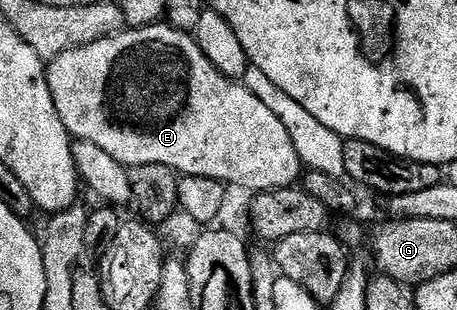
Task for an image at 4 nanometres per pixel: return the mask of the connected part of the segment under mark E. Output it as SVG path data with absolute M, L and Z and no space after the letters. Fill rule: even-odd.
M153 25L151 27L137 27L125 29L106 39L99 39L86 47L76 47L67 51L59 58L51 60L47 64L48 84L50 93L54 97L54 105L58 109L58 117L62 117L62 125L66 125L69 135L77 140L98 145L104 153L110 153L114 161L121 163L129 169L133 167L145 167L146 165L166 165L181 176L210 177L217 179L219 183L231 185L233 188L244 188L248 193L263 193L274 191L282 187L292 187L301 178L302 160L296 151L296 143L292 134L286 129L283 119L279 119L274 112L266 106L263 99L255 90L243 87L244 83L223 75L207 59L195 38L176 27L164 27L165 25Z

